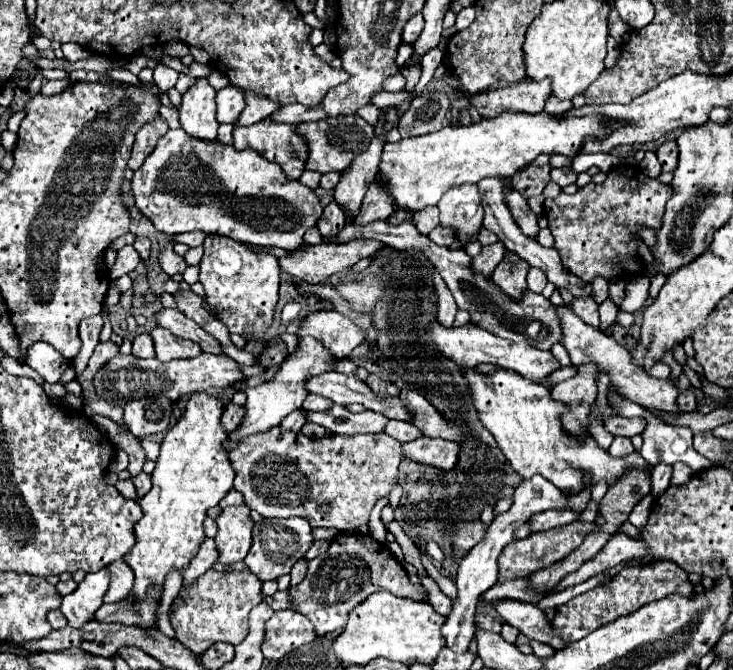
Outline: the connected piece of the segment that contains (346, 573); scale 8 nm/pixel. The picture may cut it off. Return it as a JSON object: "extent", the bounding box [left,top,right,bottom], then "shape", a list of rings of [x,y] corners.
{"extent":[289,535,427,637],"shape":[[[339,535],[333,539],[325,553],[309,561],[307,577],[297,587],[289,589],[295,611],[311,619],[319,637],[345,627],[347,615],[377,591],[389,591],[413,601],[427,601],[425,587],[411,583],[405,569],[389,549],[369,535]]]}

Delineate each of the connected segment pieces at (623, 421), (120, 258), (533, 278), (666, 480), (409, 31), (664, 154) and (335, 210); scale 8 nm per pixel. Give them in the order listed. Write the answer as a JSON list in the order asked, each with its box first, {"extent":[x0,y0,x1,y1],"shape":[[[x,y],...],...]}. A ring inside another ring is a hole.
[{"extent":[605,415,647,437],"shape":[[[615,415],[615,417],[611,417],[611,419],[605,421],[605,429],[611,435],[621,435],[621,437],[641,435],[643,429],[645,429],[645,425],[647,425],[645,419],[639,419],[639,417],[627,419],[627,417],[621,417],[621,415]]]},{"extent":[109,245,141,279],"shape":[[[127,245],[127,247],[119,249],[119,251],[117,251],[117,261],[115,261],[115,265],[111,267],[111,271],[109,271],[111,279],[117,279],[117,277],[131,273],[131,271],[137,267],[139,261],[141,261],[141,257],[139,257],[139,253],[133,249],[133,245]]]},{"extent":[527,267,547,293],"shape":[[[531,267],[531,269],[529,269],[529,275],[527,275],[527,283],[529,283],[529,291],[541,293],[543,287],[547,285],[545,273],[543,273],[543,271],[537,271],[535,267]]]},{"extent":[651,463,672,497],"shape":[[[659,463],[655,465],[651,471],[651,495],[657,497],[662,495],[669,488],[671,476],[672,476],[672,465],[666,463]]]},{"extent":[401,13,423,45],"shape":[[[417,13],[415,17],[411,17],[407,21],[407,25],[405,25],[403,33],[401,33],[401,43],[409,43],[411,45],[421,35],[421,27],[423,27],[423,15]]]},{"extent":[657,141,677,171],"shape":[[[665,141],[657,149],[657,159],[659,159],[663,171],[675,171],[677,169],[677,143],[675,141]]]},{"extent":[317,203,345,239],"shape":[[[329,203],[317,223],[317,229],[321,231],[323,237],[331,239],[337,237],[337,233],[345,227],[345,213],[341,211],[341,207],[337,207],[337,203]]]}]

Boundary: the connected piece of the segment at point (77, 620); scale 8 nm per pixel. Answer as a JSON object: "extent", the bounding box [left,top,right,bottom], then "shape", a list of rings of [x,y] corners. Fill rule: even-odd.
{"extent":[61,569,109,629],"shape":[[[101,569],[97,573],[89,573],[79,583],[75,593],[63,597],[61,611],[71,627],[79,629],[95,619],[95,611],[103,605],[103,595],[107,587],[109,587],[109,571]]]}

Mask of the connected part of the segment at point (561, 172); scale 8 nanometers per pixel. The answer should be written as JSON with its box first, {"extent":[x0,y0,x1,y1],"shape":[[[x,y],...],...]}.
{"extent":[551,167,577,187],"shape":[[[561,167],[561,169],[551,169],[551,181],[555,181],[559,187],[567,187],[577,181],[577,173],[571,167]]]}

